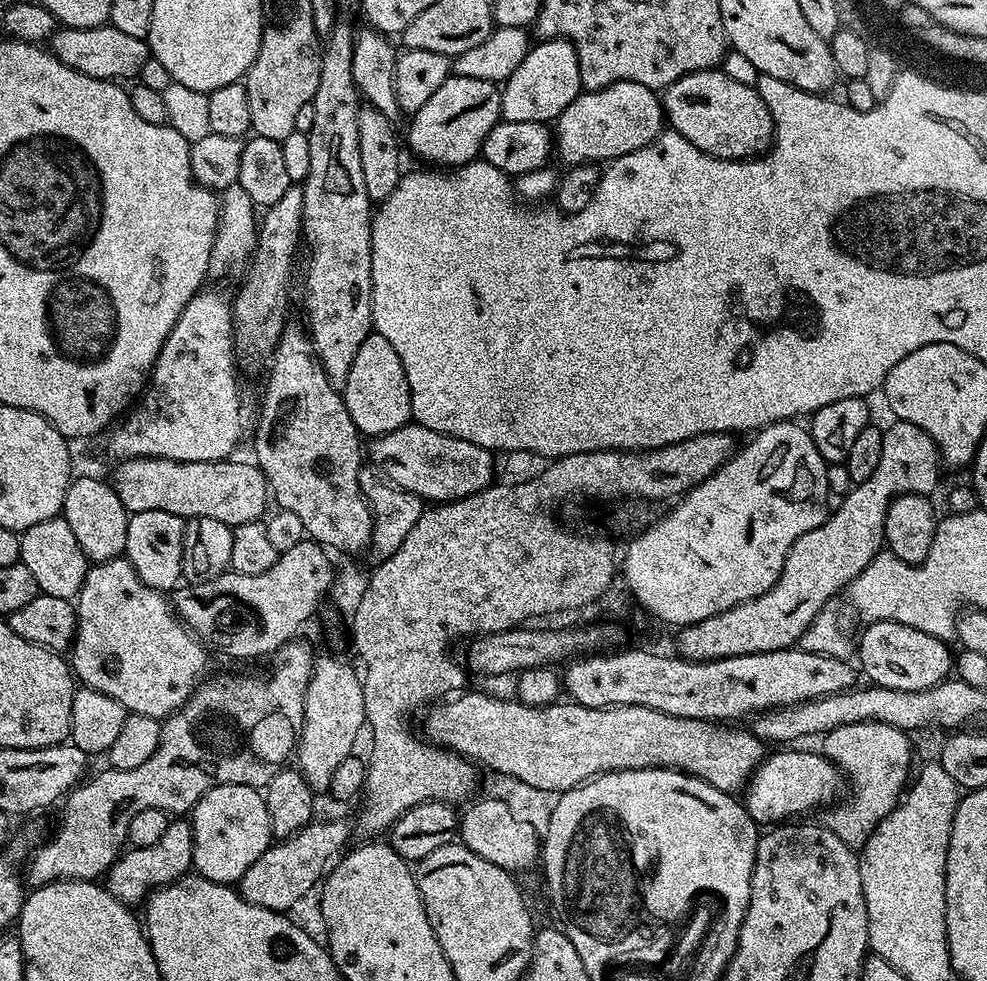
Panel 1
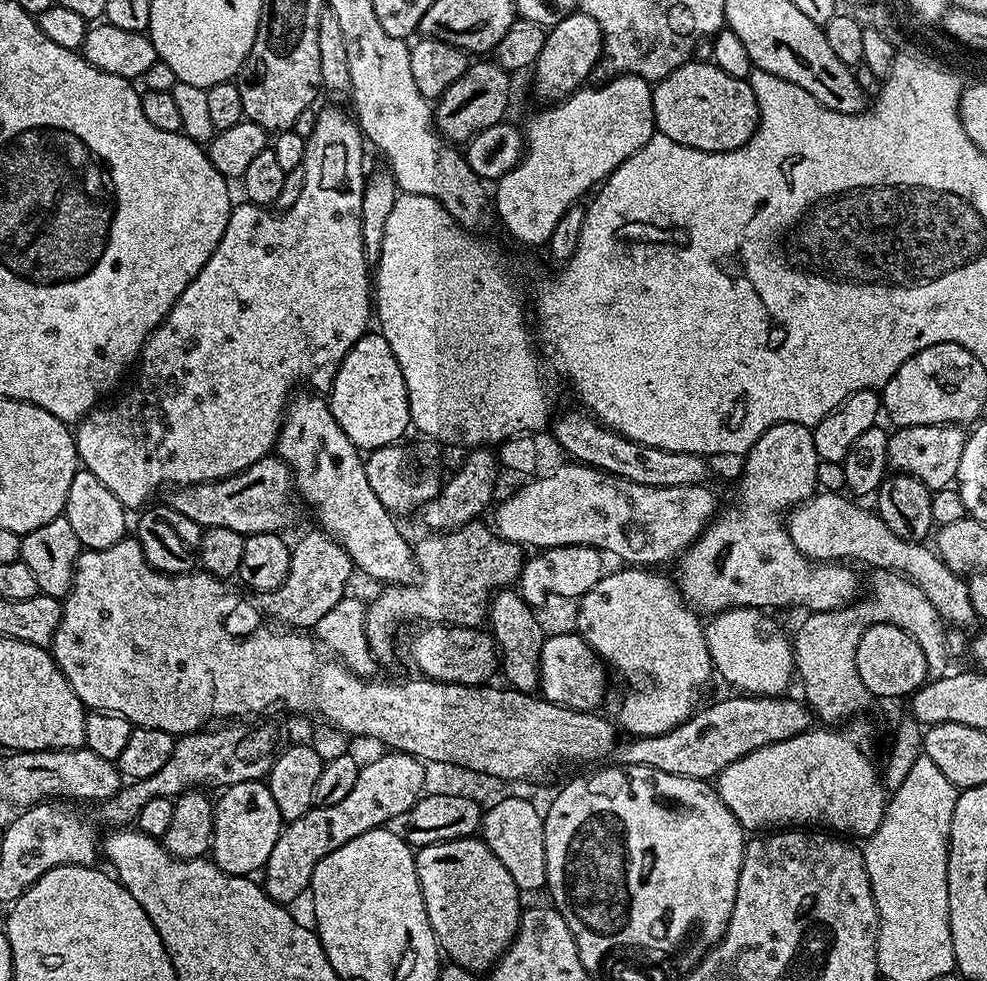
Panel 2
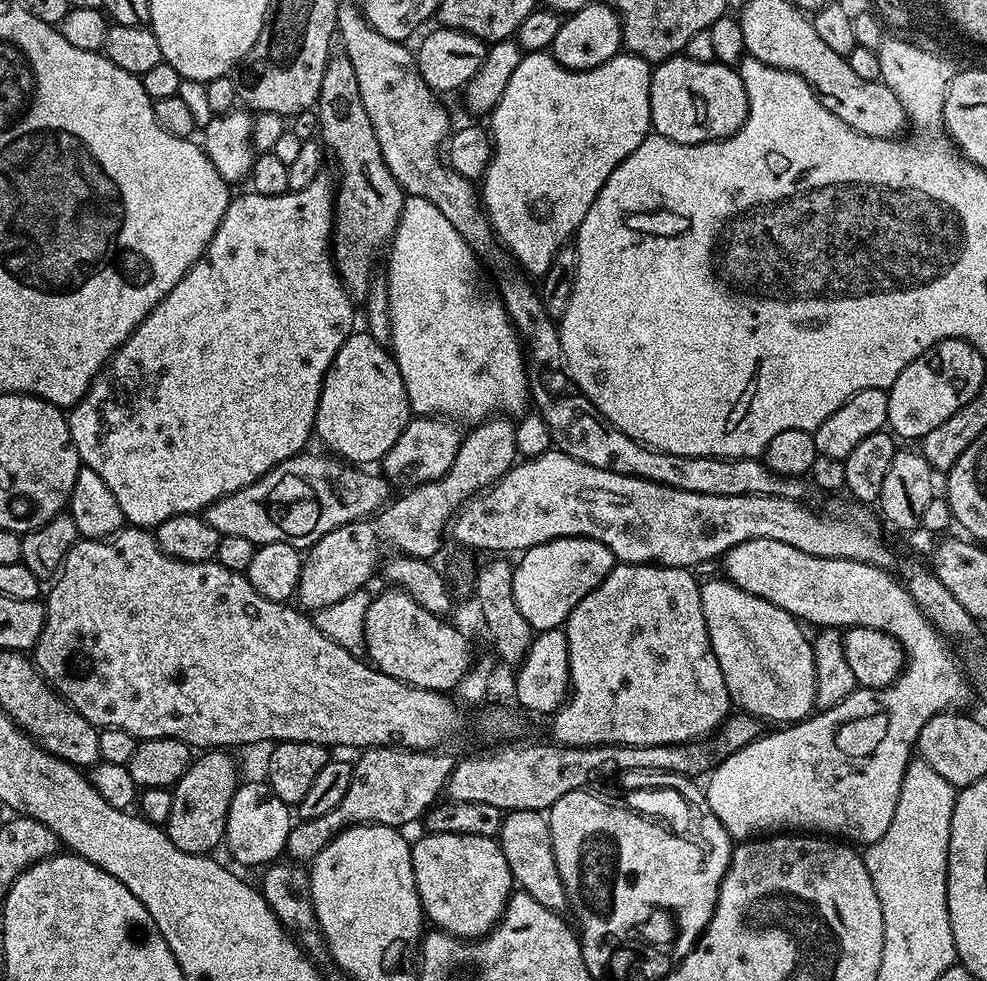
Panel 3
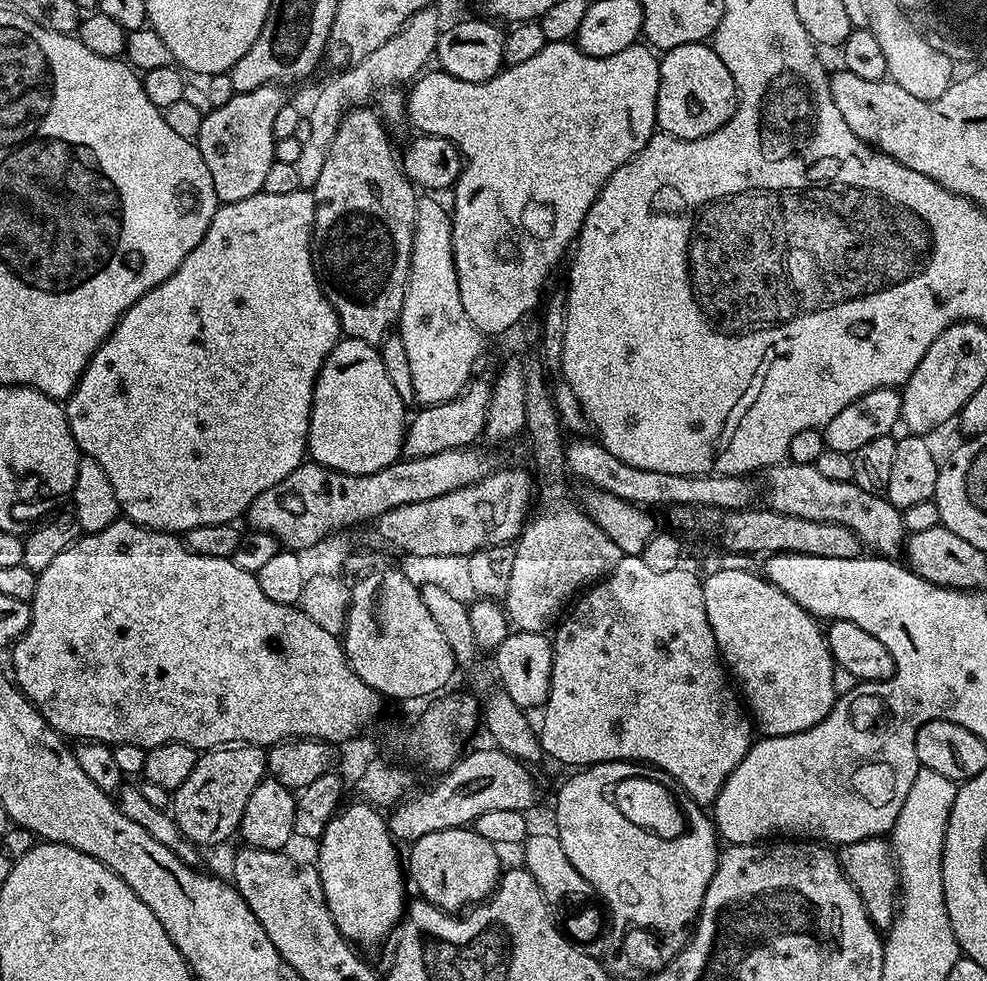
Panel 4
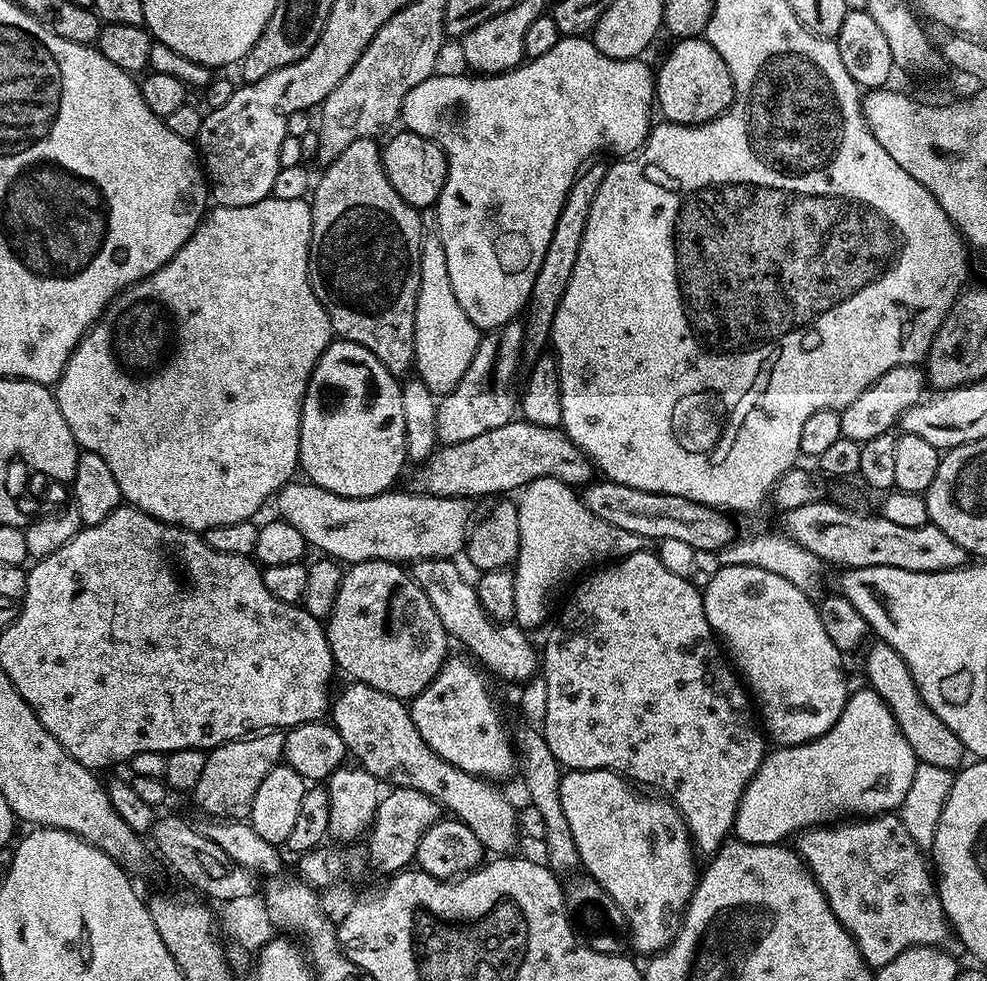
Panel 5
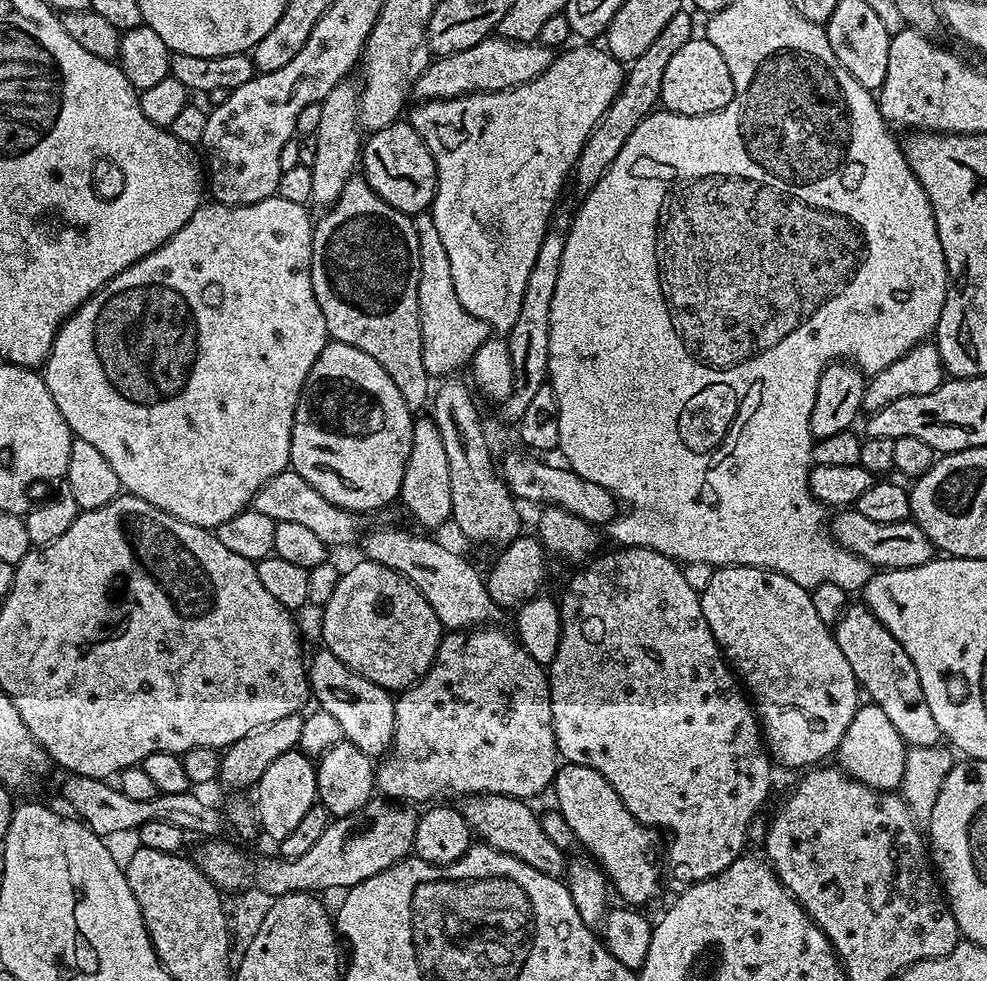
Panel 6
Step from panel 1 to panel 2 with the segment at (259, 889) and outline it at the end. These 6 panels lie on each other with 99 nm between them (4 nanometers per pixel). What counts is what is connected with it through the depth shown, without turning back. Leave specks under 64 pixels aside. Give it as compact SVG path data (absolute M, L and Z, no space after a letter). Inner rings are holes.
M388 750L383 754L385 756L361 767L354 790L350 790L338 806L313 806L302 818L287 821L281 827L278 842L274 842L274 850L270 850L270 858L262 869L262 887L271 900L277 904L291 905L291 900L309 891L314 866L322 862L326 854L338 850L338 846L346 846L346 842L350 842L350 838L358 838L358 834L391 825L391 820L399 816L400 819L407 817L408 811L420 801L425 791L425 765L405 752Z

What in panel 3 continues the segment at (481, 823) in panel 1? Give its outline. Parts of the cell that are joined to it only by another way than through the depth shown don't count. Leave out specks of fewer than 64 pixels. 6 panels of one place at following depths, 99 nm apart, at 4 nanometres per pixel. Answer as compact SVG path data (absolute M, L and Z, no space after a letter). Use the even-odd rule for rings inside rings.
M534 810L507 813L500 827L498 839L502 854L506 854L506 862L510 866L515 887L542 902L542 906L546 906L551 912L563 913L568 908L568 895L558 874L558 862L554 862L552 835L547 815Z

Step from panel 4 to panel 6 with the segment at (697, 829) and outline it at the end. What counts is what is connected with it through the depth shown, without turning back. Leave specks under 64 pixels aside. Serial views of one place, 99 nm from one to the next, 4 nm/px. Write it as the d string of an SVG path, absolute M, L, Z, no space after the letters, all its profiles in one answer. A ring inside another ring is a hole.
M561 763L556 769L554 793L555 807L570 822L577 841L585 844L587 855L592 858L608 877L611 887L628 906L644 906L660 892L660 868L656 865L656 836L649 825L638 822L598 770L581 764Z

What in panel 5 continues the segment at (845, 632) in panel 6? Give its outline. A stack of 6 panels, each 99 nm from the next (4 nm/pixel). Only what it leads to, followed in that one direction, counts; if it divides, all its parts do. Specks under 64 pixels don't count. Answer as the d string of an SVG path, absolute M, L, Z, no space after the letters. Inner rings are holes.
M873 643L867 652L864 668L868 672L876 672L872 676L870 687L888 703L893 718L902 730L902 738L910 742L910 750L914 750L917 761L949 770L959 769L966 760L964 743L960 741L958 734L954 734L954 730L950 730L950 726L946 726L946 722L942 722L942 718L938 718L938 714L934 714L934 710L926 706L924 699L916 691L916 683L912 681L906 662L889 644Z

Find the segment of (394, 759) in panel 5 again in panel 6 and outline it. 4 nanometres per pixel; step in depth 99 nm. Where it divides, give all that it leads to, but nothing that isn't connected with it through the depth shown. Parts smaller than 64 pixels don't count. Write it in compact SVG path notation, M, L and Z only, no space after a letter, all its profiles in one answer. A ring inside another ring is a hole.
M319 650L311 653L307 661L308 687L313 701L326 714L331 714L342 726L345 740L349 740L362 754L380 758L392 747L392 739L396 736L396 702L393 693L387 688L370 682L370 678L362 678L350 666L346 666L332 652ZM492 794L463 797L459 809L466 818L468 827L483 843L534 866L534 870L542 874L563 877L566 872L565 849L554 846L554 842L546 838L546 830L542 830L540 825L540 816L530 805L531 803L513 796Z

